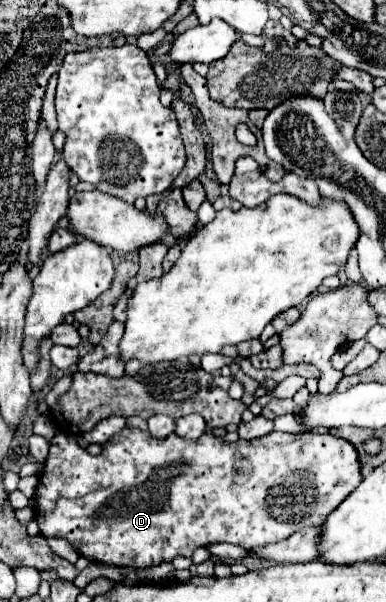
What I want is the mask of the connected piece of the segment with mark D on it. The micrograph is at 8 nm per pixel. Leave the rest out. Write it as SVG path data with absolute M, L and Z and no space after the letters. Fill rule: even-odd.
M124 428L122 434L112 436L104 446L102 454L90 456L72 436L56 434L50 442L50 454L44 462L44 472L38 480L36 488L36 522L40 526L40 532L44 538L66 538L82 556L102 562L102 564L114 564L114 566L132 566L132 568L146 568L160 562L170 562L176 554L190 556L194 548L208 546L212 542L230 542L244 548L252 546L264 546L270 542L280 542L282 538L288 538L290 534L298 532L298 528L304 526L320 526L324 518L346 498L350 492L362 482L362 468L358 460L358 450L344 438L336 438L330 432L318 434L318 432L304 432L298 440L288 444L272 444L272 446L260 446L260 444L248 444L248 442L228 442L223 437L214 436L212 432L202 434L198 440L182 440L176 434L170 434L168 438L152 438L150 432L142 430L130 430Z

